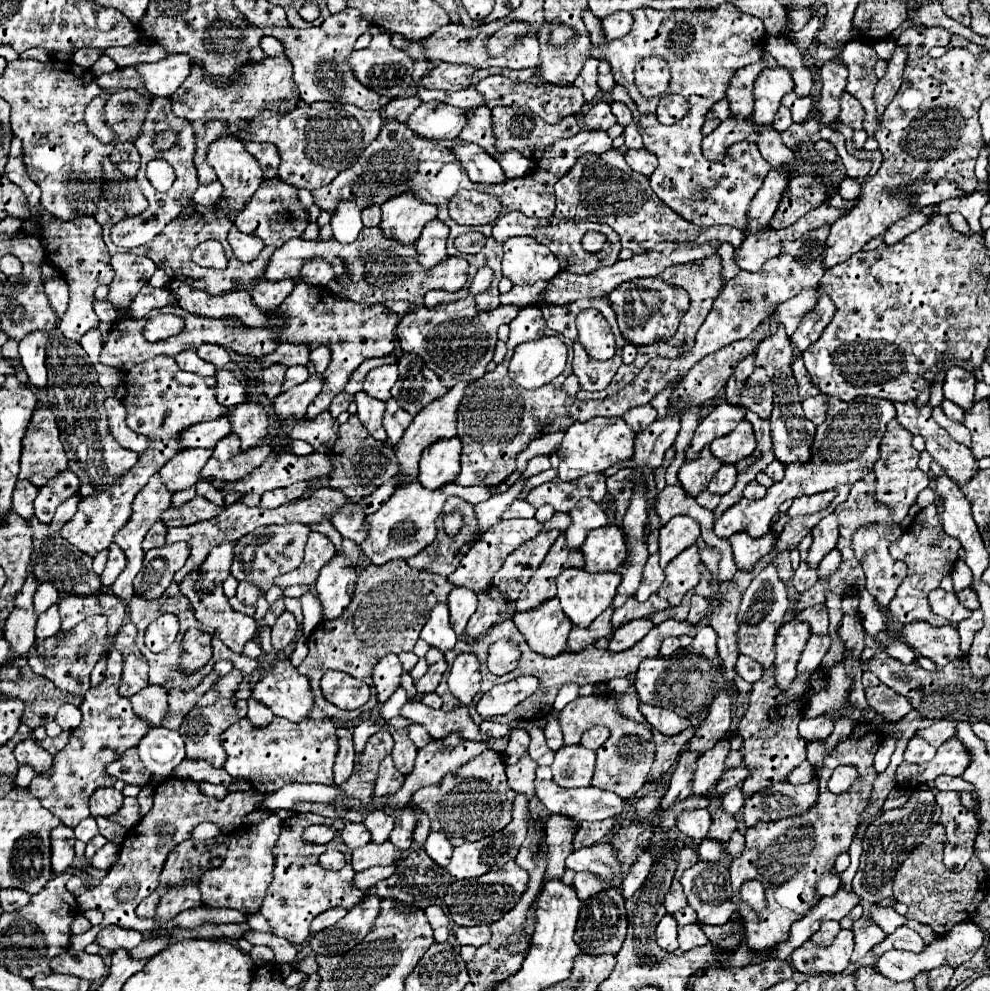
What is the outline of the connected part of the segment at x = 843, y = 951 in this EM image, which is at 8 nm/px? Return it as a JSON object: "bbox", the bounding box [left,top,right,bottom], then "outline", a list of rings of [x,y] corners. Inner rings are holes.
{"bbox":[791,930,853,974],"outline":[[[841,930],[829,946],[807,940],[791,954],[791,964],[803,974],[839,974],[849,966],[853,944],[851,930]]]}

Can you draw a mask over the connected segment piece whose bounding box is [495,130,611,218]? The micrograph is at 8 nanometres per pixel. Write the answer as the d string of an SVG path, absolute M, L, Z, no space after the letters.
M585 130L585 132L577 132L575 136L567 138L567 140L559 140L553 142L551 146L545 148L541 160L537 162L537 166L527 172L525 176L519 178L511 178L507 182L503 182L503 186L497 186L497 196L503 202L503 214L507 212L521 212L529 218L549 218L553 216L555 210L555 182L561 178L561 174L567 174L567 170L571 170L571 166L575 166L577 158L583 154L603 154L611 150L611 138L607 136L607 132L597 132L597 130Z

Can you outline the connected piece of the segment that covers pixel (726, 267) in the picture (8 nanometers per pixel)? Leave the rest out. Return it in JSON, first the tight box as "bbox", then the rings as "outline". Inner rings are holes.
{"bbox":[717,244,740,286],"outline":[[[725,244],[725,246],[721,246],[721,248],[717,250],[717,254],[721,256],[722,262],[722,286],[725,286],[725,284],[734,278],[740,271],[738,266],[735,266],[735,260],[733,260],[733,252],[731,252],[731,250],[733,250],[733,248],[731,248],[731,244],[729,244],[729,246]]]}

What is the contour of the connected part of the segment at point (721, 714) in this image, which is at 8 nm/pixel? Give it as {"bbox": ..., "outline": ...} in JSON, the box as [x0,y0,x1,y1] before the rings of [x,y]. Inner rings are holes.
{"bbox":[687,690,731,754],"outline":[[[721,690],[715,702],[711,704],[707,718],[701,722],[693,740],[687,744],[687,750],[699,752],[699,754],[707,752],[725,736],[725,732],[729,730],[729,724],[731,724],[731,696],[727,690]]]}

